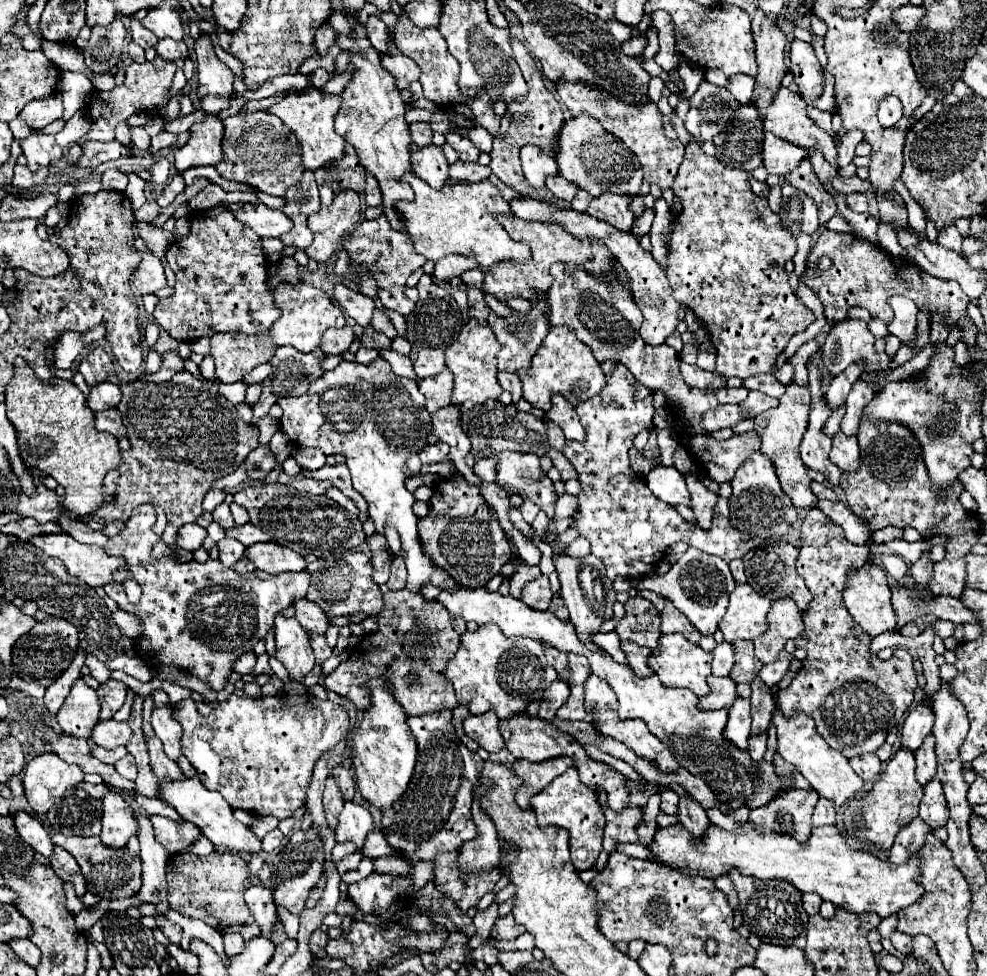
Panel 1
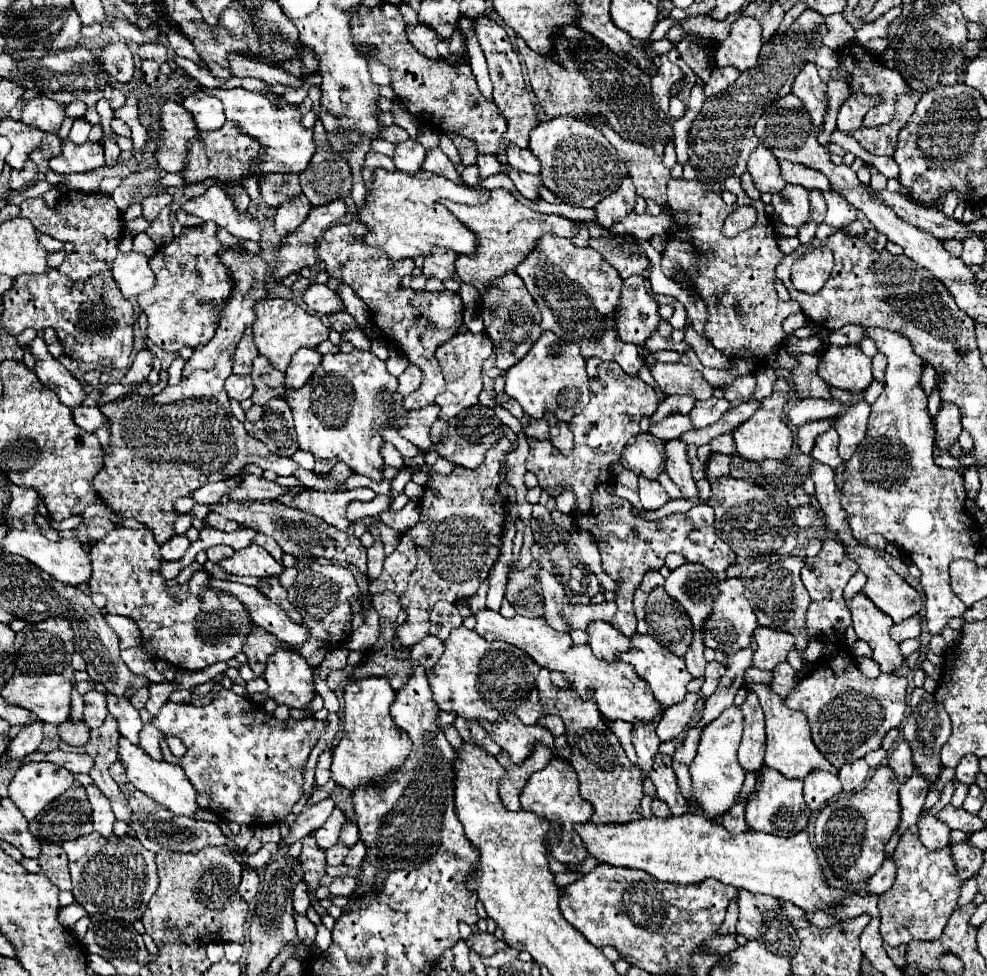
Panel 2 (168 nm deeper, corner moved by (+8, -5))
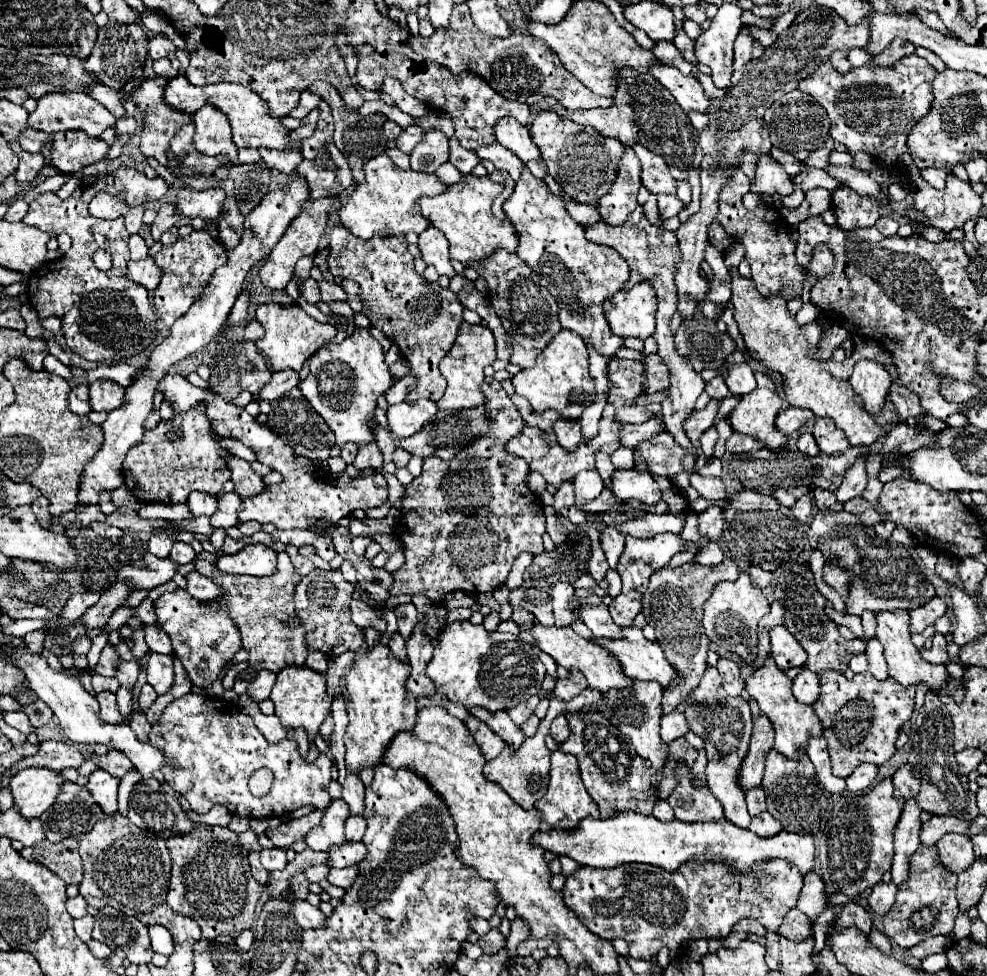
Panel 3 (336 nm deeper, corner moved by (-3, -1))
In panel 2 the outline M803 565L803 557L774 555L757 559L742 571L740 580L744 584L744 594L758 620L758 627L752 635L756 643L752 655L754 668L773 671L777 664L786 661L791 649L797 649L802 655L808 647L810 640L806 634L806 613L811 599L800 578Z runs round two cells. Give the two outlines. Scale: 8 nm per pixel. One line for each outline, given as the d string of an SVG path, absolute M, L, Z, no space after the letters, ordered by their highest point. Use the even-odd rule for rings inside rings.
M768 556L753 561L749 568L742 571L740 580L744 584L744 594L748 598L758 626L774 628L794 637L795 646L800 655L808 647L810 640L806 634L806 613L811 602L809 593L800 578L804 558L798 556Z
M764 626L756 628L752 639L756 643L752 666L766 671L773 671L777 664L786 661L787 653L795 646L791 633Z

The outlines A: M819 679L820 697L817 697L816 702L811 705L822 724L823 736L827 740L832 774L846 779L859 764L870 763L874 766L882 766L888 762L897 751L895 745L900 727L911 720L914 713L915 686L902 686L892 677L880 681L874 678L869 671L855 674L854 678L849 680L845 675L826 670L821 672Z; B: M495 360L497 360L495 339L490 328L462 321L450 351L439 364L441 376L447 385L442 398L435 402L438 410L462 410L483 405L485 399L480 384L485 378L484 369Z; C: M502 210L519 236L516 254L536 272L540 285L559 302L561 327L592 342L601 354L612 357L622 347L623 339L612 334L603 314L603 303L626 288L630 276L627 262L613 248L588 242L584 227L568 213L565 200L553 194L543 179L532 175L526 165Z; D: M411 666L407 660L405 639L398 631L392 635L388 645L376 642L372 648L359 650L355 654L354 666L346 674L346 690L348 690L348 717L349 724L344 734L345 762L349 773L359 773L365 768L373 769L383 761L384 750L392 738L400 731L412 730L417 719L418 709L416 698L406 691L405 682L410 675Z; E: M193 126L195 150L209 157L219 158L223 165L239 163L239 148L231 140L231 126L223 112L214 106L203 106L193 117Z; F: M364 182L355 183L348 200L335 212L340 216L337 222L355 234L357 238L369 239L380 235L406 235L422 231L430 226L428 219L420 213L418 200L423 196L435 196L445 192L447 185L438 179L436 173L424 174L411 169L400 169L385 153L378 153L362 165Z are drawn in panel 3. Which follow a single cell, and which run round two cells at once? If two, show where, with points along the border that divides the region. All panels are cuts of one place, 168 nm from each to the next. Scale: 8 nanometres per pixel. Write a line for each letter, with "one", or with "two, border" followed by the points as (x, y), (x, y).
A: one
B: one
C: one
D: two, border (388, 645), (389, 650), (397, 658), (408, 663)
E: one
F: one

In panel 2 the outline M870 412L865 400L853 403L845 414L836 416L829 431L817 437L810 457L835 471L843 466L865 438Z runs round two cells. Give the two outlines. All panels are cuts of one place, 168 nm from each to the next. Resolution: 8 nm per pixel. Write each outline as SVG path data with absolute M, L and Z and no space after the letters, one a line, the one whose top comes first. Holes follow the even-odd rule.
M860 400L849 406L845 414L837 415L833 421L832 428L839 436L838 452L842 462L847 463L851 459L857 445L865 438L870 412L869 404Z
M831 427L829 431L817 437L811 449L810 457L836 471L837 468L844 465L838 452L839 442L839 436L836 430Z

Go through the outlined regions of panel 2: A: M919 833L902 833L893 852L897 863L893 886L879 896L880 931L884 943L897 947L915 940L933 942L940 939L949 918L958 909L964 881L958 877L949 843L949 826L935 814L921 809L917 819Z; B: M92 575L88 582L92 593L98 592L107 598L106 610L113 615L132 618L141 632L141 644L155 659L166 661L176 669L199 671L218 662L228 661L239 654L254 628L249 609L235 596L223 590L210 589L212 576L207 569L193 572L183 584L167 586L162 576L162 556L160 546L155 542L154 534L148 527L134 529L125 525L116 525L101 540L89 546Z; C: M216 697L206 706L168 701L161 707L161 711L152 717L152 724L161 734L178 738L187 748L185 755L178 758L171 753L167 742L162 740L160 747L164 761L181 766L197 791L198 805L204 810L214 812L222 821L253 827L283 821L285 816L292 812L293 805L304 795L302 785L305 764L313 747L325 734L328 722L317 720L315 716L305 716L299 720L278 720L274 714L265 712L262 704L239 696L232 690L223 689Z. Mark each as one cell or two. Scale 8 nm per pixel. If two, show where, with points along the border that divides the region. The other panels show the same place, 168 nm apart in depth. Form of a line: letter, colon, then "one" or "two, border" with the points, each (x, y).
A: two, border (918, 834), (918, 839), (930, 849), (936, 849), (945, 845), (949, 846)
B: one
C: one

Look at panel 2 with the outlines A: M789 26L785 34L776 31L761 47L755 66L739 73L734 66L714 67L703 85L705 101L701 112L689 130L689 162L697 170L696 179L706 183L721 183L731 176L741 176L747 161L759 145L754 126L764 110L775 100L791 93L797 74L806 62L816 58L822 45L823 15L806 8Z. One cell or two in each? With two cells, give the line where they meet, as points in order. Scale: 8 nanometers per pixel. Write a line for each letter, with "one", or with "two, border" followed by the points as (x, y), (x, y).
A: two, border (740, 73), (728, 90), (705, 98)

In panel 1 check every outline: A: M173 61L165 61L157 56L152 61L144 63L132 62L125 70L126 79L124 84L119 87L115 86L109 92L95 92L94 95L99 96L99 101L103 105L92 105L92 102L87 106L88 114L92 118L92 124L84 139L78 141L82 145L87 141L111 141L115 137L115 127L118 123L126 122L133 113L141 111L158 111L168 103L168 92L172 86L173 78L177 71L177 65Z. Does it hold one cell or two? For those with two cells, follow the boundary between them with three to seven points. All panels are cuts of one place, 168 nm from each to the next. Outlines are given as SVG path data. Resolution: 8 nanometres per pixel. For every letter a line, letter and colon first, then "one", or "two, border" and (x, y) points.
A: one

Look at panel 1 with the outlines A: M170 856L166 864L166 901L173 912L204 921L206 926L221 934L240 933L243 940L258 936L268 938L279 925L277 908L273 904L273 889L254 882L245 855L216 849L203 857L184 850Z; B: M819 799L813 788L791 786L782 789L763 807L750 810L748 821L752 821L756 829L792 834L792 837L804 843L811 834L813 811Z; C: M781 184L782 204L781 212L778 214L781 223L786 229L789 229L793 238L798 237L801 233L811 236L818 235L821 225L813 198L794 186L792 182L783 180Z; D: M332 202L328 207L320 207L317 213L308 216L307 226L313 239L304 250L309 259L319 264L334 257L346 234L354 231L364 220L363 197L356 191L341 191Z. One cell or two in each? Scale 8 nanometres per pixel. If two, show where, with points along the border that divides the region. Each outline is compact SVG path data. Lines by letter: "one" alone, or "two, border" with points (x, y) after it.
A: two, border (254, 882), (244, 891), (243, 897), (248, 910), (259, 925), (261, 935)
B: one
C: one
D: one

